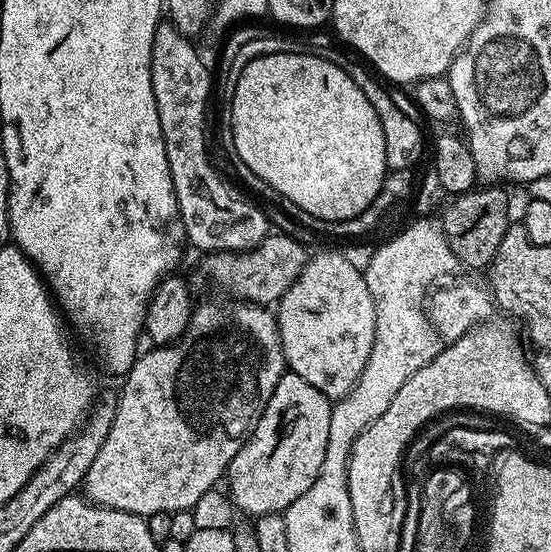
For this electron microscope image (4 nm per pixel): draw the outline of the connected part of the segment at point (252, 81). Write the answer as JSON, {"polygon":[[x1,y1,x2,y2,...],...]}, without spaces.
{"polygon":[[312,53,307,59,302,59,302,55,270,55,270,59,258,59,258,63,250,63,250,67,246,67,246,75,242,75,238,95,234,95,234,140,240,148,240,153,236,156,237,162,248,165,248,169,256,177,268,183,271,191,282,194,305,212,328,222,348,221,368,209,380,193,388,172,384,157,384,129,380,129,380,117,376,117,376,109,372,109,372,101,364,97,364,89,360,89,360,85,352,81,345,67,328,61,321,53]]}

